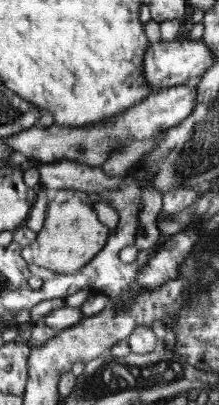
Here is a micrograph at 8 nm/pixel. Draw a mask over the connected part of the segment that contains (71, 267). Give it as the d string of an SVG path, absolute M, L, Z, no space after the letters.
M62 189L51 194L46 208L46 221L37 233L35 242L25 244L21 255L26 262L48 268L58 274L76 274L84 269L90 261L106 246L108 226L102 226L94 208L92 200L80 190Z

